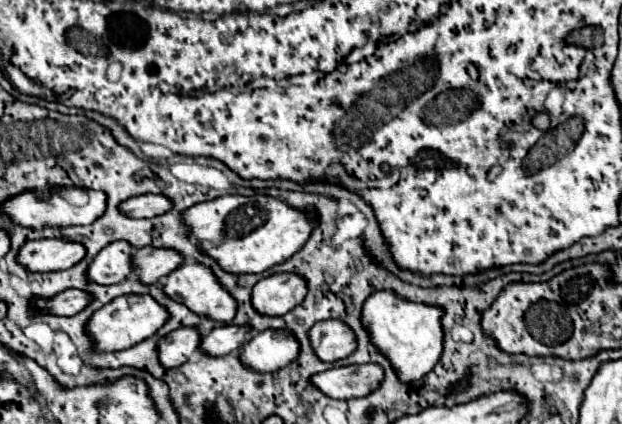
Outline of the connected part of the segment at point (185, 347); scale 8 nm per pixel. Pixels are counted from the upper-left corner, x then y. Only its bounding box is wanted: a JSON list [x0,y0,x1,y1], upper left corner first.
[158,327,200,369]

